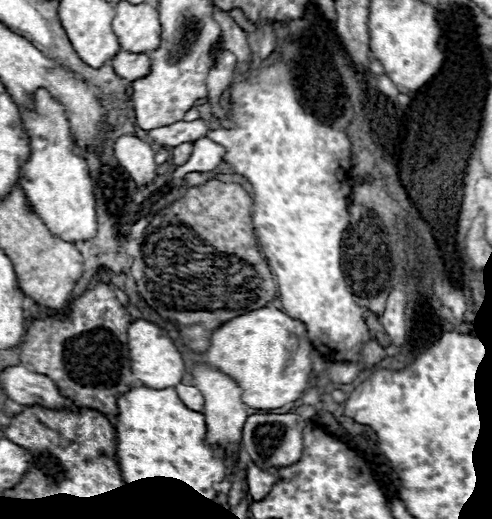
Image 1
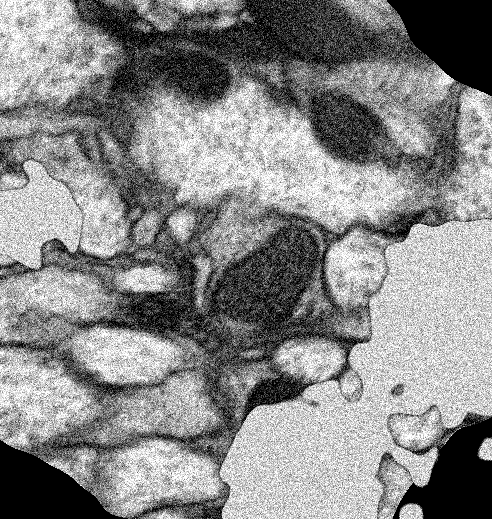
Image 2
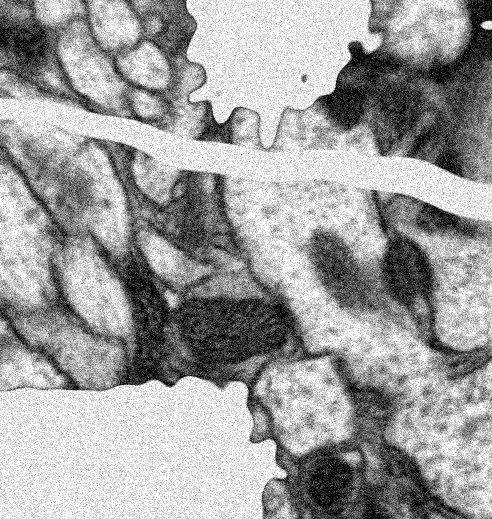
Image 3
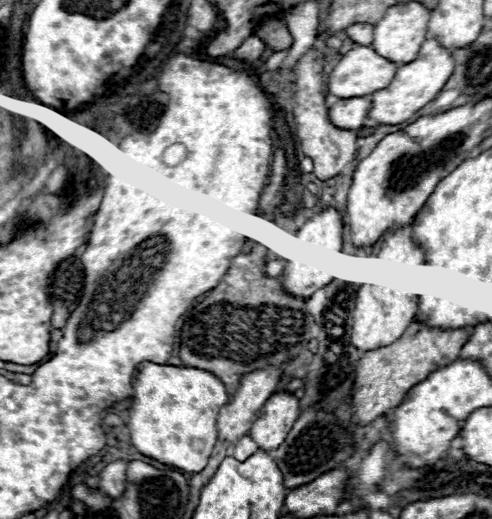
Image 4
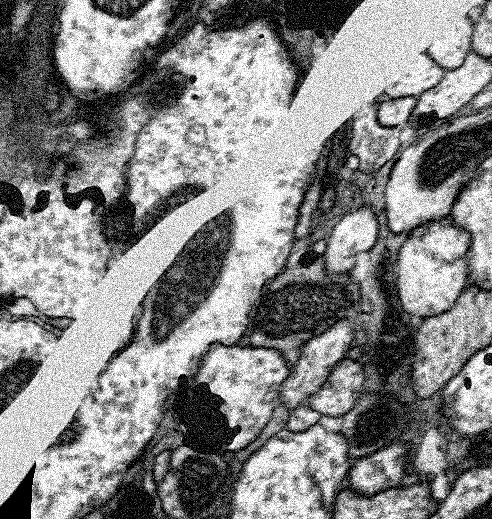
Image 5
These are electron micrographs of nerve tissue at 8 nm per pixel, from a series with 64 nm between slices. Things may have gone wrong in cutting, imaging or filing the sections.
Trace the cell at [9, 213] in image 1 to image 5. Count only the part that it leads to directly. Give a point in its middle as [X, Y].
[443, 345]

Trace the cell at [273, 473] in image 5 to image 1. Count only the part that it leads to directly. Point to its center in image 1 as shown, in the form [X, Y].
[164, 453]

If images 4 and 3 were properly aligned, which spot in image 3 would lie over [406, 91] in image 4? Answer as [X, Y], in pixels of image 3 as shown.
[100, 82]

